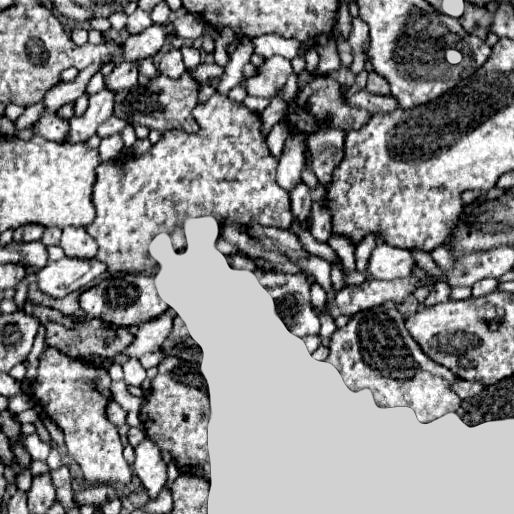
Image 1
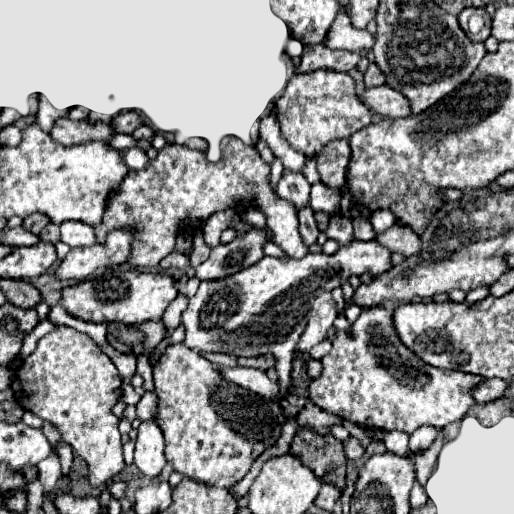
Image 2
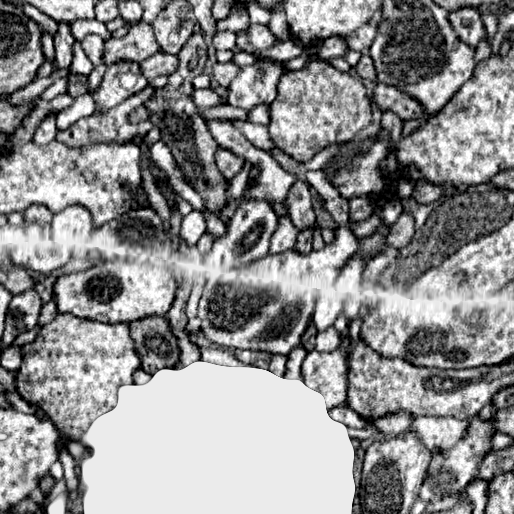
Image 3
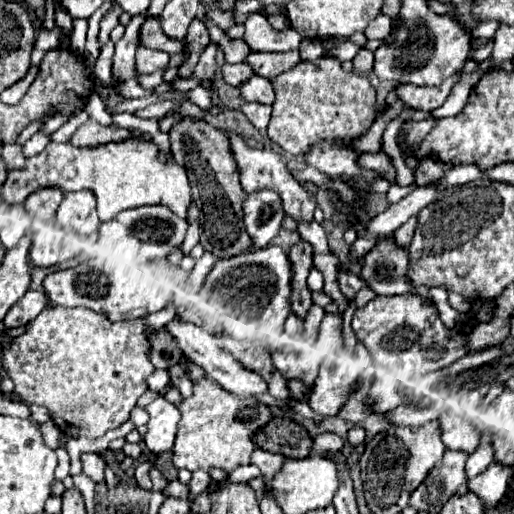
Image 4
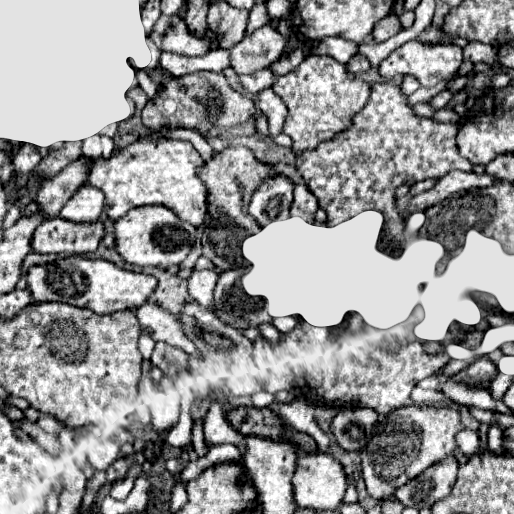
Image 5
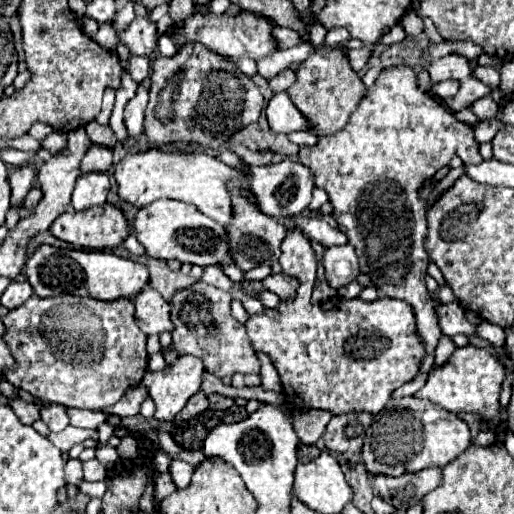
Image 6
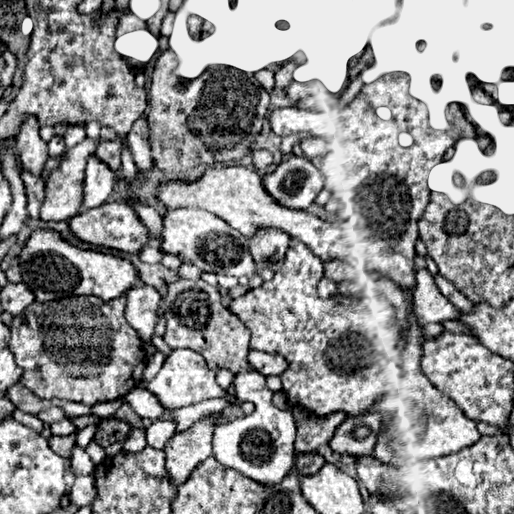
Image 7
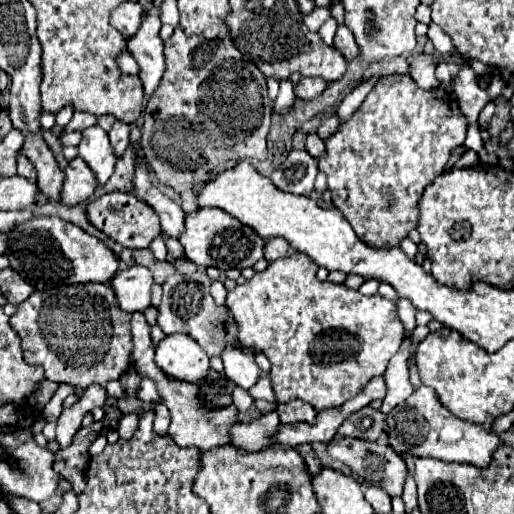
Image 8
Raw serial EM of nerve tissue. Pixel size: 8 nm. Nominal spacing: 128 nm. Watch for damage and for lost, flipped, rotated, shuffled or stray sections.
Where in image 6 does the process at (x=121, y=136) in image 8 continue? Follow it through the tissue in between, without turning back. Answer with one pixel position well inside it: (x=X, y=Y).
(x=99, y=159)

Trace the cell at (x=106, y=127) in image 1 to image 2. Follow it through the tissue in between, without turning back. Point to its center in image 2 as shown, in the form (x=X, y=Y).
(x=124, y=123)

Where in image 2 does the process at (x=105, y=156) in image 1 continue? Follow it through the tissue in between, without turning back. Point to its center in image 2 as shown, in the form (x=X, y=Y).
(x=120, y=142)

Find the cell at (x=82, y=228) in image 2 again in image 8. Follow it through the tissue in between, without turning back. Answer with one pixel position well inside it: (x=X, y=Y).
(x=95, y=150)

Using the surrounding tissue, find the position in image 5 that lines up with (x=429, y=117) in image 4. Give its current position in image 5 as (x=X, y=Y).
(x=429, y=122)

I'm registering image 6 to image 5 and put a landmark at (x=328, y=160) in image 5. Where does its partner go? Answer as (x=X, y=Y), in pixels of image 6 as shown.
(x=334, y=157)

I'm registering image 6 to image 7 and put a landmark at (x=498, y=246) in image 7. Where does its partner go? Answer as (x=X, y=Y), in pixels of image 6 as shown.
(x=499, y=252)

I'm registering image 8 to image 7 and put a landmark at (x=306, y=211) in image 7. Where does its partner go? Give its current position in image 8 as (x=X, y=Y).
(x=304, y=206)

